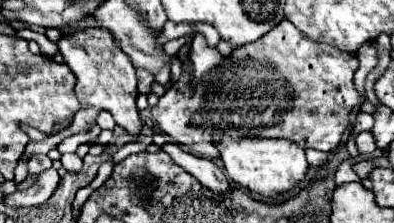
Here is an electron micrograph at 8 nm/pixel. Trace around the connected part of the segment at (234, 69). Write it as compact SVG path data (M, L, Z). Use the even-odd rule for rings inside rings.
M283 19L273 31L269 31L269 35L257 39L257 43L235 47L231 55L221 59L217 69L209 71L201 79L199 85L193 85L193 77L187 69L183 69L181 79L171 89L167 89L167 93L159 97L159 103L153 107L153 119L159 129L185 151L207 159L219 159L215 143L221 135L283 137L303 149L313 147L319 151L333 151L349 125L349 115L355 103L359 103L359 93L353 85L357 67L359 59L355 55L305 39L297 27L293 27L293 23Z

